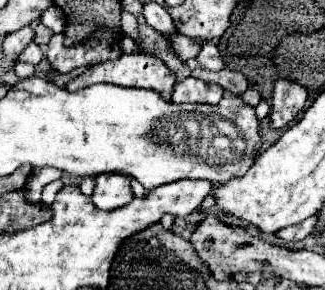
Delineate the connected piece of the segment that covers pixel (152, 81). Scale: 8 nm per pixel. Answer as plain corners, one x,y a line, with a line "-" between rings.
134,52
134,54
122,54
118,60
108,60
108,62
100,62
96,66
90,66
84,74
80,74
78,78
74,78
66,90
76,92
80,88
92,86
92,84
116,84
116,86
128,86
128,88
148,88
148,90
156,90
162,94
164,100
172,98
172,86
176,84
176,74
172,70
168,70
164,66
164,62
156,56
150,54
142,54
142,52

